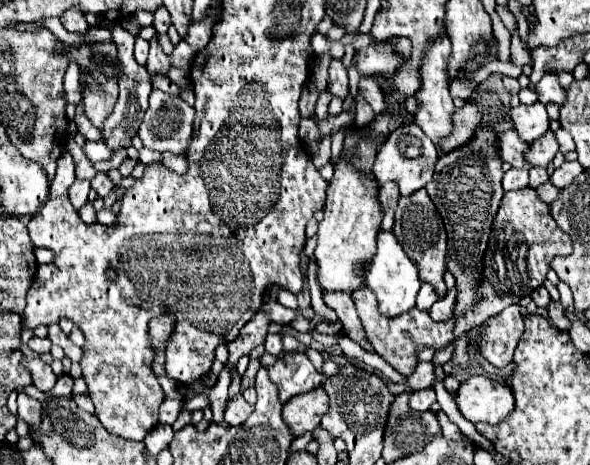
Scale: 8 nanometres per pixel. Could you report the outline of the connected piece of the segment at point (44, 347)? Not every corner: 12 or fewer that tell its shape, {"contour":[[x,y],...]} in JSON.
{"contour":[[32,337],[28,347],[36,353],[50,351],[48,337]]}

